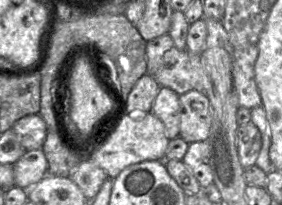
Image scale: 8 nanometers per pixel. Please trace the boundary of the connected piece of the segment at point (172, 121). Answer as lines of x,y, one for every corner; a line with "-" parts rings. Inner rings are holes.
160,87
150,112
163,122
169,140
179,137
180,105
176,92

